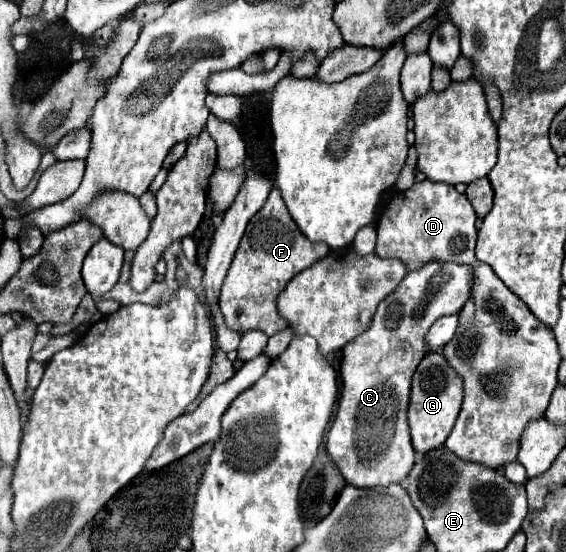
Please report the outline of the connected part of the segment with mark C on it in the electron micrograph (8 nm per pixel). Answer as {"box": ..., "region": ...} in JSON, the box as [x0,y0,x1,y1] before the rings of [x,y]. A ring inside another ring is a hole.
{"box":[326,261,474,487],"region":[[[430,261],[418,271],[408,271],[400,281],[398,289],[390,293],[384,301],[380,301],[378,311],[372,319],[370,329],[366,329],[360,337],[350,341],[344,347],[344,357],[340,363],[342,377],[342,395],[338,401],[336,419],[328,431],[326,449],[340,473],[344,475],[348,485],[354,487],[388,487],[392,483],[404,483],[412,465],[414,465],[414,449],[410,443],[410,429],[406,421],[406,411],[410,403],[410,383],[418,363],[428,353],[426,333],[432,323],[444,315],[460,313],[464,303],[470,299],[474,287],[474,267]]]}

